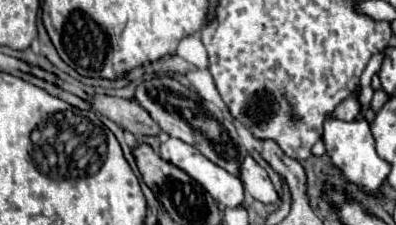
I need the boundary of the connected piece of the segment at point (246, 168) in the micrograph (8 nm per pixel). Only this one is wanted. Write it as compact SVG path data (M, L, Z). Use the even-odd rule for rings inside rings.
M246 156L246 160L242 162L240 166L242 170L242 182L244 182L244 188L260 202L264 204L272 204L272 202L278 202L278 192L274 190L274 184L270 182L266 170L250 156Z

